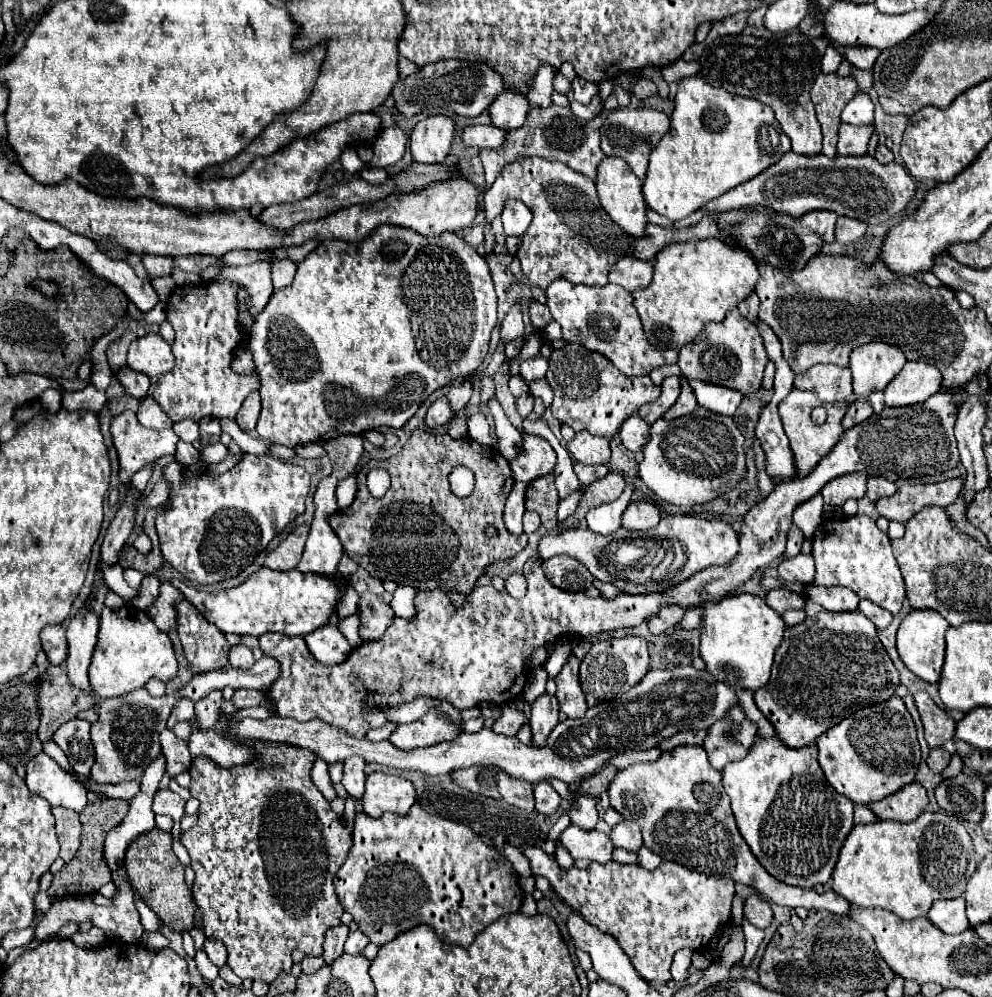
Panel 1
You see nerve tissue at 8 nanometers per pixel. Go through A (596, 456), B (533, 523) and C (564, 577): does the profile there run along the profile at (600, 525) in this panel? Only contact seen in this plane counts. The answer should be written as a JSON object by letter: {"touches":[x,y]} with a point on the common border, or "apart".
{"A":"apart","B":"apart","C":"apart"}

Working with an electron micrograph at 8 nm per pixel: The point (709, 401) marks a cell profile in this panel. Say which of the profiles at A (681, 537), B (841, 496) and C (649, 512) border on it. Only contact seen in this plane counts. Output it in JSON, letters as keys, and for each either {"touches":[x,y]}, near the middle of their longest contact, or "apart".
{"A":"apart","B":"apart","C":"apart"}

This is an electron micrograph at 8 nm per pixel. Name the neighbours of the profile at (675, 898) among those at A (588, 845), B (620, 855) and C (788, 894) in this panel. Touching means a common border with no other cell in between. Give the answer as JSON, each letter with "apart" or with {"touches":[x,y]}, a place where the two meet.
{"A":{"touches":[601,862]},"B":{"touches":[623,863]},"C":{"touches":[698,871]}}

